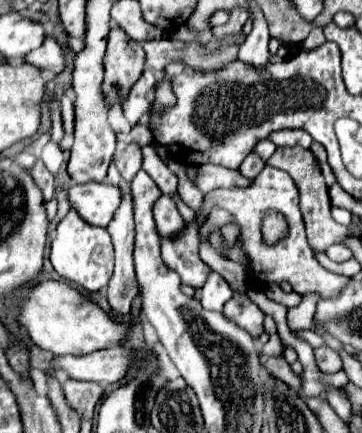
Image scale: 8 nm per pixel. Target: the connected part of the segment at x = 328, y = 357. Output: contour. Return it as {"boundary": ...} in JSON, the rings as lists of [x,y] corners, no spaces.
{"boundary":[[[320,347],[320,349],[314,349],[314,355],[322,373],[338,373],[342,369],[342,359],[334,349]]]}

